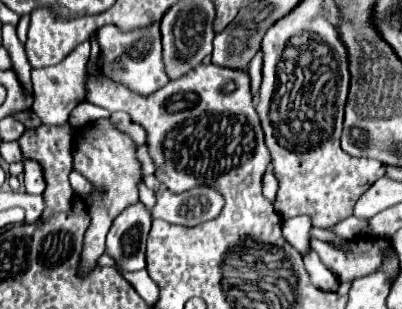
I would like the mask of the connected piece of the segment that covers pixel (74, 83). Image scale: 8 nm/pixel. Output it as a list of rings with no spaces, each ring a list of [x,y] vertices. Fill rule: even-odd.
[[[82,42],[70,56],[60,64],[48,68],[32,69],[34,103],[31,111],[42,120],[42,124],[64,126],[72,110],[86,100],[86,62],[90,56],[90,42]]]

